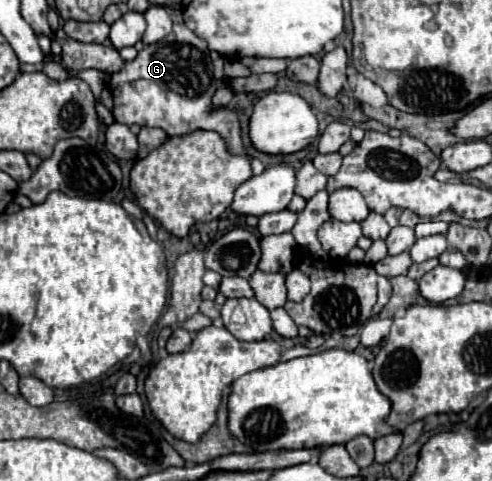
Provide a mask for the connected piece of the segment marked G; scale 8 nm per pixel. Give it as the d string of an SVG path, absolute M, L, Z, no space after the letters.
M174 24L174 30L166 38L144 46L132 62L124 62L118 72L110 74L108 88L114 96L114 120L120 124L156 126L168 136L182 136L196 128L216 130L228 142L230 152L244 152L236 112L212 108L218 82L212 74L210 50L206 42L184 24Z

